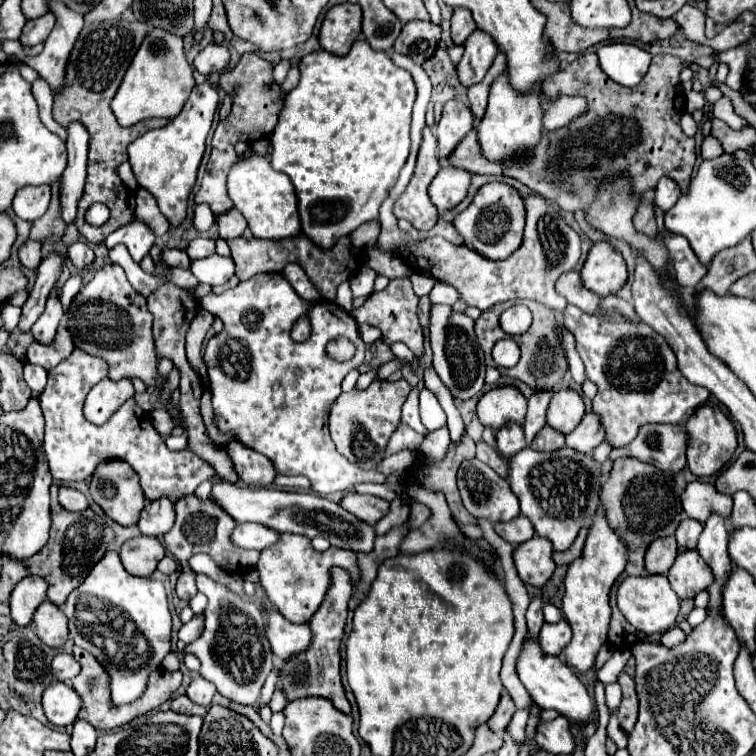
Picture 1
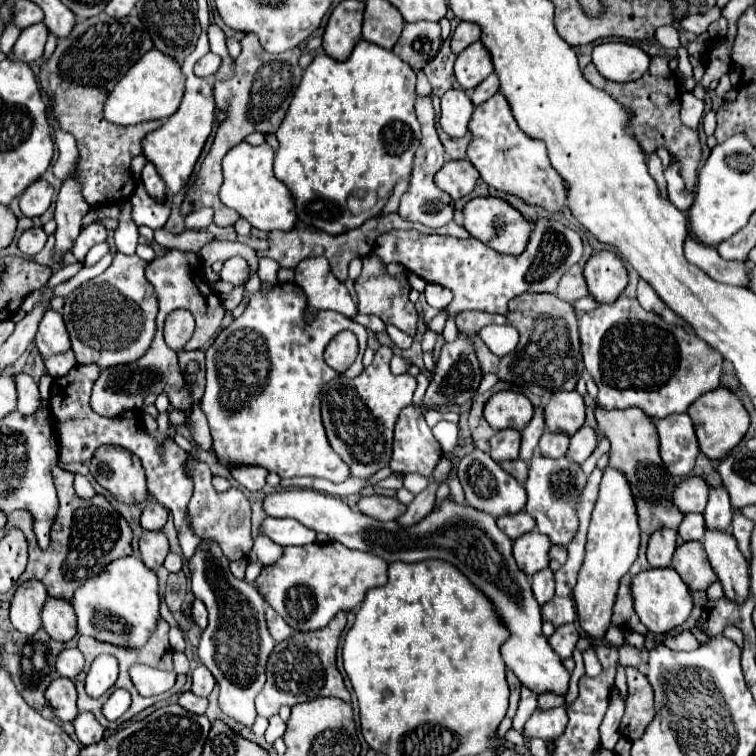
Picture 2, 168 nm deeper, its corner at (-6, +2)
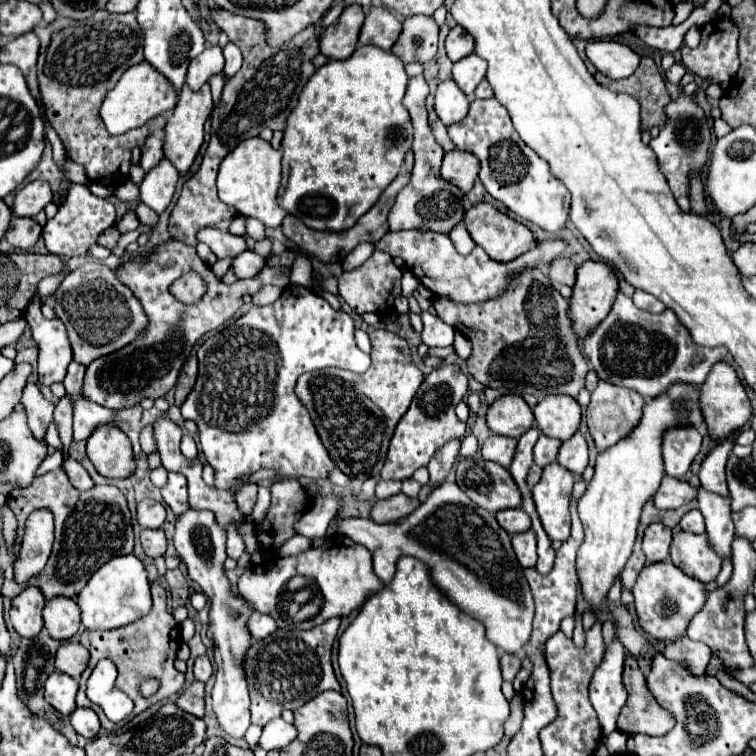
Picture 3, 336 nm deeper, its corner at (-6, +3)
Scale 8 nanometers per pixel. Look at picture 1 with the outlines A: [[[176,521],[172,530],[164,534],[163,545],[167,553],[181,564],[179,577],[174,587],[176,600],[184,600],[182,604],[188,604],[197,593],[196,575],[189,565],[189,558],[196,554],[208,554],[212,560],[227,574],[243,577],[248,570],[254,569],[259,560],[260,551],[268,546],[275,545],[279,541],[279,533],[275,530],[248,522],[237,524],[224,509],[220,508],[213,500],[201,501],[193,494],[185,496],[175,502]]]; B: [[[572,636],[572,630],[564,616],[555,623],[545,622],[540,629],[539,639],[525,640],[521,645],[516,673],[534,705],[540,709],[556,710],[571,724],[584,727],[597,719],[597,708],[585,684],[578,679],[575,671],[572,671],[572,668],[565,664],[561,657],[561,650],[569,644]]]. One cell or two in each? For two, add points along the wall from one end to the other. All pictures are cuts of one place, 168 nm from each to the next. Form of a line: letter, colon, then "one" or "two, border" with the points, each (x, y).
A: two, border (237, 524), (230, 533), (231, 542), (245, 549), (259, 551)
B: two, border (537, 640), (539, 647), (544, 652), (560, 655)

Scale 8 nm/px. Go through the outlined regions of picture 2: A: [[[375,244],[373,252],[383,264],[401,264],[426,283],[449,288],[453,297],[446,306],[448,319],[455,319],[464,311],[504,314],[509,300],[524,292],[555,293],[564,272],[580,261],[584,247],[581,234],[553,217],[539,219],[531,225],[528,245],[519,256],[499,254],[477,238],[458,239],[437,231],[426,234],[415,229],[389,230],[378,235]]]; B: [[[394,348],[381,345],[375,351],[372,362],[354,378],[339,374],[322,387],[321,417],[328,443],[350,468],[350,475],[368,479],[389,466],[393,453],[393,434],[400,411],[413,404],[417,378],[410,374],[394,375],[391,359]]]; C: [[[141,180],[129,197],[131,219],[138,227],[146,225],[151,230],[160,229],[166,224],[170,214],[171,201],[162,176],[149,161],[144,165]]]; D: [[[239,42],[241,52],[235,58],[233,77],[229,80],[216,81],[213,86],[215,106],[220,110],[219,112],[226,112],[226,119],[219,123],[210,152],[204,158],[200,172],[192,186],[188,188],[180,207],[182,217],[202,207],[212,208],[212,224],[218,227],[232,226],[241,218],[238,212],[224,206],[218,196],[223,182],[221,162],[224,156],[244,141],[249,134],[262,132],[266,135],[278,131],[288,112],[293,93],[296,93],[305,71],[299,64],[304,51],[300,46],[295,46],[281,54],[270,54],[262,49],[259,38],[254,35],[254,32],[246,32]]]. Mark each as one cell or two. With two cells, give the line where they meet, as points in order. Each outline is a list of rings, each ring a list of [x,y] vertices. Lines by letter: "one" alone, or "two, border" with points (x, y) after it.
A: one
B: one
C: two, border (141, 185), (158, 202), (163, 202), (168, 198)
D: one

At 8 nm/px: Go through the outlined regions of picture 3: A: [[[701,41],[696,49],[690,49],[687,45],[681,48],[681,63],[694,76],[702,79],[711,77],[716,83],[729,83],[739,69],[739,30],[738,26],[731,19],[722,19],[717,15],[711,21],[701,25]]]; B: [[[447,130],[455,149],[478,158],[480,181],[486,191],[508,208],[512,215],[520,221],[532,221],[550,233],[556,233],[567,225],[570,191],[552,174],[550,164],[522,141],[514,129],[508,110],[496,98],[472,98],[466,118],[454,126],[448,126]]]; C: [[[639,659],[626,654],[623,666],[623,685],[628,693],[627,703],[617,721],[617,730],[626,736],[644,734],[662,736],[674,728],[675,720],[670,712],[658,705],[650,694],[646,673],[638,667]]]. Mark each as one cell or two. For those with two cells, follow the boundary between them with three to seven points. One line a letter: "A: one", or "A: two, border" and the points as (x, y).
A: one
B: one
C: one

